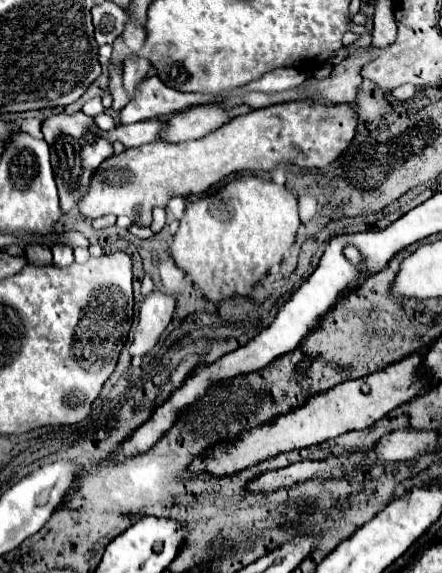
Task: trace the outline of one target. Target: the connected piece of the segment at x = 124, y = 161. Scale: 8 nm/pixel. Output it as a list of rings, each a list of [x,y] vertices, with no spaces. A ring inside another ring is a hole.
[[[301,101],[301,103],[279,103],[265,109],[255,109],[247,115],[239,115],[231,119],[225,127],[219,127],[217,131],[197,141],[183,141],[183,143],[153,141],[149,145],[127,149],[119,155],[105,159],[99,165],[99,169],[93,173],[89,189],[85,197],[77,203],[77,207],[85,219],[95,219],[113,213],[113,215],[127,215],[137,225],[149,227],[153,219],[151,215],[153,207],[167,207],[173,195],[185,197],[189,193],[191,195],[203,193],[231,173],[247,171],[247,169],[273,171],[279,163],[295,163],[305,169],[323,169],[329,163],[333,163],[341,155],[341,151],[351,143],[355,135],[355,127],[357,127],[357,115],[351,109],[351,105],[323,105],[313,101]],[[137,205],[143,207],[141,213],[135,213]]]

